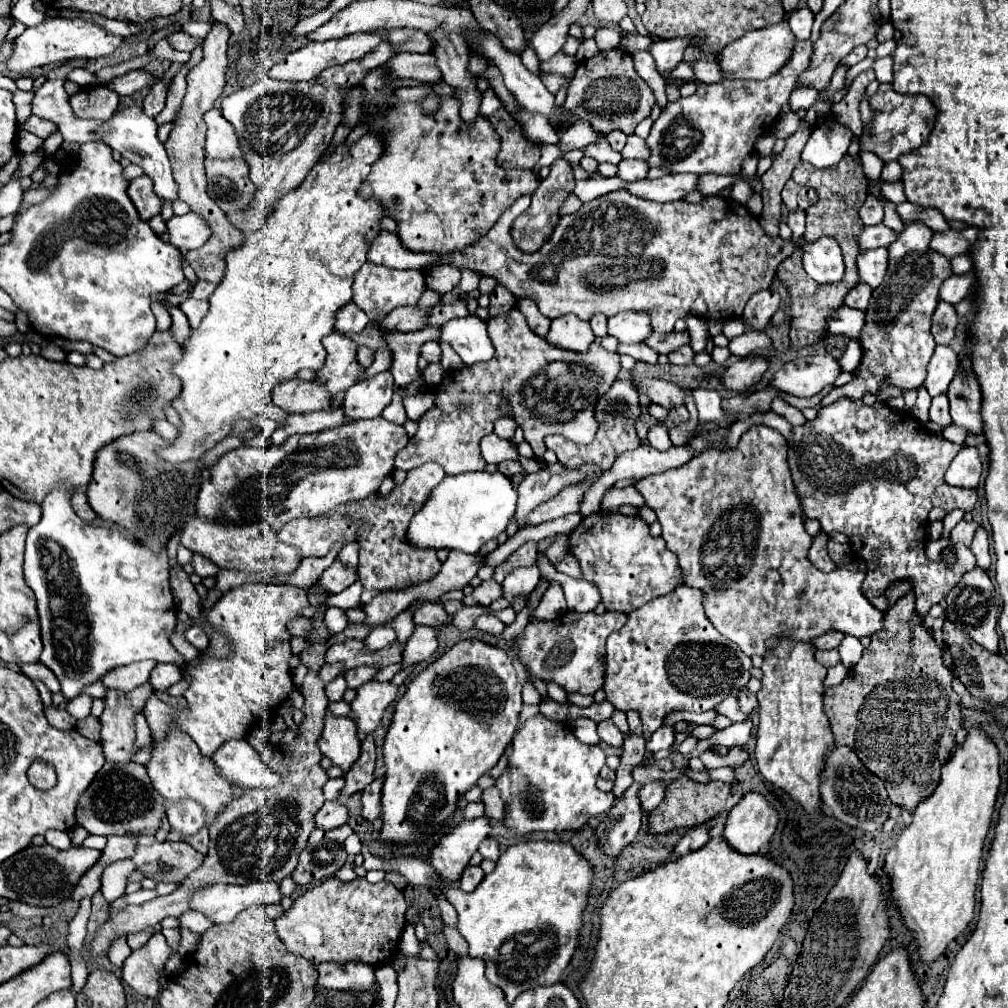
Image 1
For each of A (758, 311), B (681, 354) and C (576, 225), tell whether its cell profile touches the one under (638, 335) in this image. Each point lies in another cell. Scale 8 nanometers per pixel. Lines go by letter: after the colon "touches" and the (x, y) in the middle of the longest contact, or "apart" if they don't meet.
A: apart
B: apart
C: touches (638, 310)

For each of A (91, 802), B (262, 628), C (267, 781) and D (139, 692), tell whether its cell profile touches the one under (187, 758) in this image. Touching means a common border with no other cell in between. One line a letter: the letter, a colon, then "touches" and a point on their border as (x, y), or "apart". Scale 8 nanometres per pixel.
A: touches (155, 786)
B: touches (188, 736)
C: touches (221, 774)
D: apart

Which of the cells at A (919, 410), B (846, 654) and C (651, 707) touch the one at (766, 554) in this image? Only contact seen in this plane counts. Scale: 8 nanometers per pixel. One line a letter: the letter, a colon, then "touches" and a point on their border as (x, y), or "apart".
A: apart
B: touches (851, 634)
C: touches (712, 623)

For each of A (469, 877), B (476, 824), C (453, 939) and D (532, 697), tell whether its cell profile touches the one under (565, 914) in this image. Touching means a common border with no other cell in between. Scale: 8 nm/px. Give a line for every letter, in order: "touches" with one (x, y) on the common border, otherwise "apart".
A: touches (473, 890)
B: touches (440, 877)
C: touches (465, 940)
D: apart

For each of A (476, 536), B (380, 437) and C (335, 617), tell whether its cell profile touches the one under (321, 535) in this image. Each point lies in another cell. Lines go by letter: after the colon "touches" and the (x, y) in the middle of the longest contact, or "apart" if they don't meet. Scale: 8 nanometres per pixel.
A: touches (415, 514)
B: touches (326, 512)
C: apart

